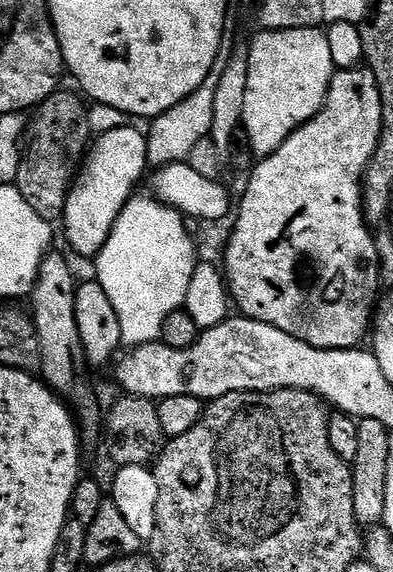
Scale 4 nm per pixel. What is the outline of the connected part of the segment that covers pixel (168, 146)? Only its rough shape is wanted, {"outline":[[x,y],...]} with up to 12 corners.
{"outline":[[220,47],[205,82],[152,121],[152,167],[186,161],[208,136],[213,96],[232,51]]}

